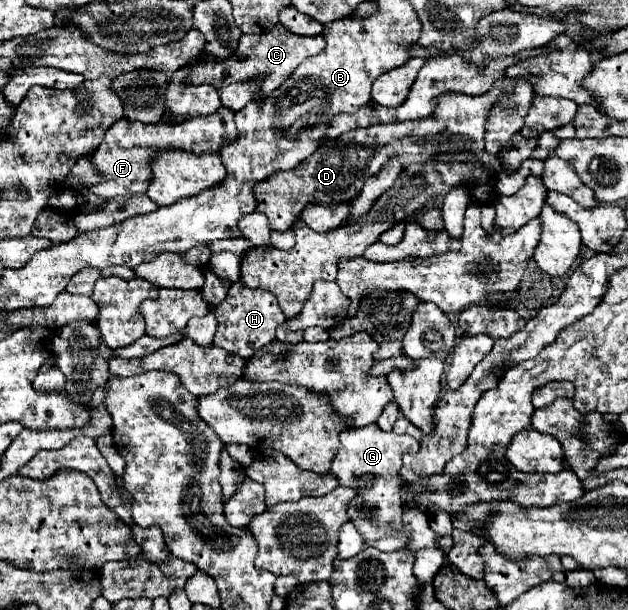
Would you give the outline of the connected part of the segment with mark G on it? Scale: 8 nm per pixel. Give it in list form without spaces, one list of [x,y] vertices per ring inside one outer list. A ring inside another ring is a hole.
[[[376,423],[358,429],[346,429],[340,435],[340,449],[332,461],[330,473],[336,475],[340,485],[354,487],[358,491],[356,499],[350,501],[348,517],[354,527],[358,527],[358,533],[364,541],[378,541],[388,535],[410,535],[408,549],[414,555],[414,577],[418,579],[418,585],[424,587],[432,583],[446,559],[446,553],[438,551],[438,535],[432,531],[428,517],[416,509],[406,509],[400,499],[402,457],[406,453],[414,455],[418,449],[420,443],[412,435],[396,435],[394,431],[386,433]]]

